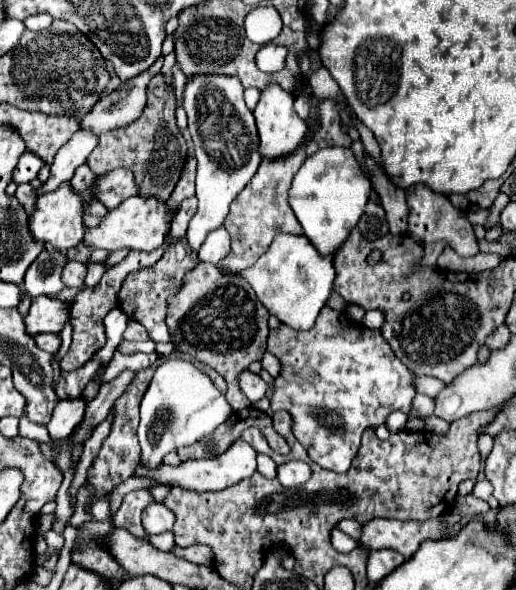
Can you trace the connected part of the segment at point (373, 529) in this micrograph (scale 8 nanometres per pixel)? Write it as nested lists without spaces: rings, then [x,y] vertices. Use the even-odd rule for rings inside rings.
[[[375,519],[363,525],[361,545],[369,549],[393,549],[411,559],[425,539],[443,539],[447,535],[447,525],[443,519],[429,521],[395,521],[395,519]]]

